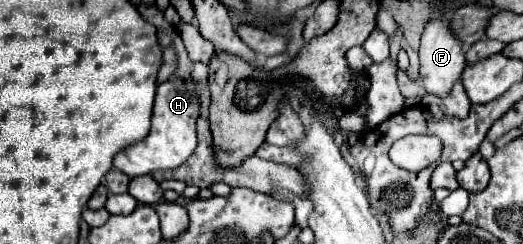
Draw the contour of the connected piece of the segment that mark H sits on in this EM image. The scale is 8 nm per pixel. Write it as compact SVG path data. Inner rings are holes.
M173 76L163 84L159 84L149 136L133 144L131 148L119 152L113 158L113 166L125 172L129 178L135 178L143 174L153 174L155 170L173 170L185 164L187 158L197 148L197 118L201 116L199 86L201 84L195 82L193 78L181 80L179 76Z

